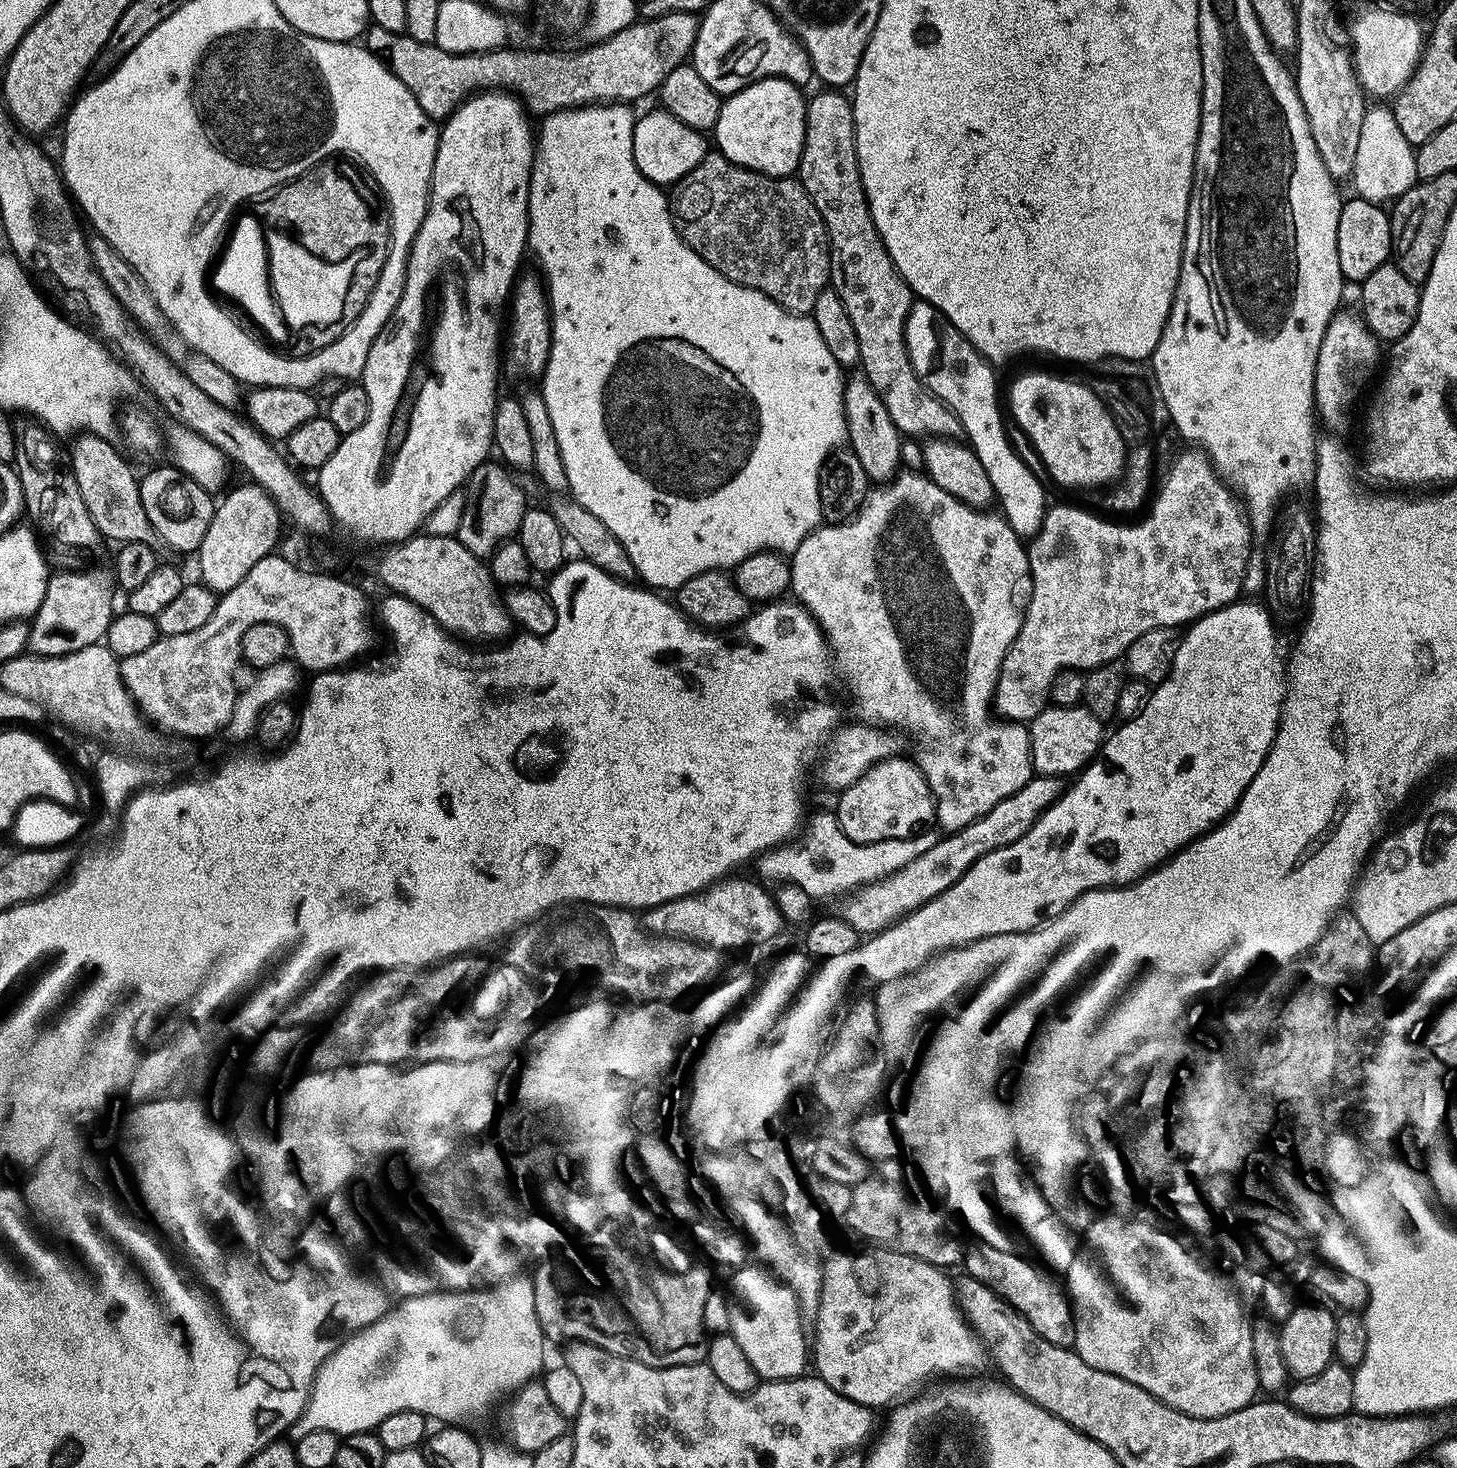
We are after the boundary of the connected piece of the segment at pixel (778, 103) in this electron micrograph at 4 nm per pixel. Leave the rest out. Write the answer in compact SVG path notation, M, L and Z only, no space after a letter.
M768 76L764 80L745 83L741 92L736 92L721 103L720 113L714 127L715 147L731 164L748 168L751 172L760 172L764 176L783 178L800 167L804 135L806 134L806 96L800 93L799 83L786 80L782 76Z

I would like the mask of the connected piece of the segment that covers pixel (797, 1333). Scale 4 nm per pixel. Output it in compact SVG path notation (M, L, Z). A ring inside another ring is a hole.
M740 1266L736 1272L736 1296L732 1306L732 1327L730 1334L742 1346L742 1354L750 1358L750 1366L754 1366L757 1377L761 1381L795 1380L805 1375L810 1364L810 1344L806 1341L806 1333L802 1330L798 1302L794 1294L788 1289L784 1280L777 1278L767 1267L748 1268Z

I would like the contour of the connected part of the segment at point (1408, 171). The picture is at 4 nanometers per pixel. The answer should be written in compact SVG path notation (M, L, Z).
M1378 102L1376 103L1378 105L1374 106L1371 105L1370 107L1367 107L1365 115L1362 120L1362 127L1360 129L1360 137L1358 139L1358 148L1356 148L1356 154L1355 154L1355 162L1354 162L1354 169L1350 176L1351 181L1354 180L1354 188L1357 192L1355 192L1361 199L1368 200L1372 203L1379 203L1384 204L1386 203L1386 200L1390 200L1392 198L1396 198L1398 196L1403 197L1411 187L1413 187L1418 180L1418 177L1416 175L1416 156L1415 156L1415 149L1414 146L1409 143L1408 139L1406 139L1405 135L1402 134L1401 128L1398 126L1396 113L1395 111L1388 105L1388 107L1382 105L1385 103Z

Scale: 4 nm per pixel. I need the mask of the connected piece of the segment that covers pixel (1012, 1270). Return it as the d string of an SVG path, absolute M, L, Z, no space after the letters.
M977 1243L977 1248L972 1248L963 1253L962 1268L967 1275L974 1277L978 1282L990 1286L1004 1299L1007 1304L1012 1304L1020 1311L1038 1330L1049 1330L1048 1328L1072 1327L1072 1305L1069 1301L1067 1291L1051 1276L1053 1273L1047 1267L1039 1268L1031 1264L1024 1256L1019 1256L1016 1250L1006 1248L995 1248L989 1244Z

